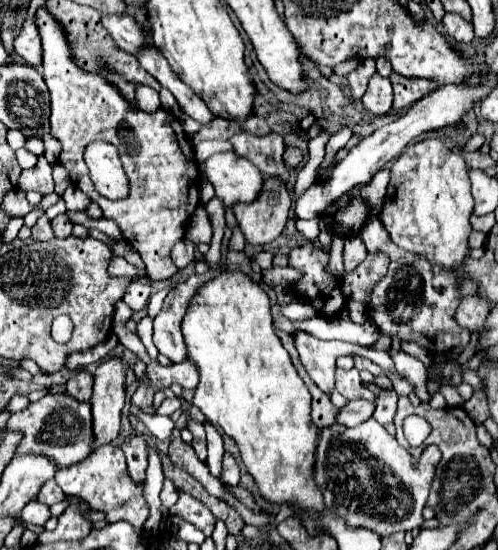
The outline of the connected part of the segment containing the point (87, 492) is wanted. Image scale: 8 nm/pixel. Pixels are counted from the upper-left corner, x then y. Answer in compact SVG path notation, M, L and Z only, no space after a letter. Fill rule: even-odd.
M112 444L98 446L98 450L90 452L88 458L84 458L82 462L76 462L74 466L68 466L66 470L56 472L54 480L64 490L64 494L72 494L86 500L92 510L106 512L108 522L128 520L130 524L134 524L138 534L142 534L142 524L148 518L148 506L142 498L142 486L130 480L126 472L124 452L118 446L112 446Z

